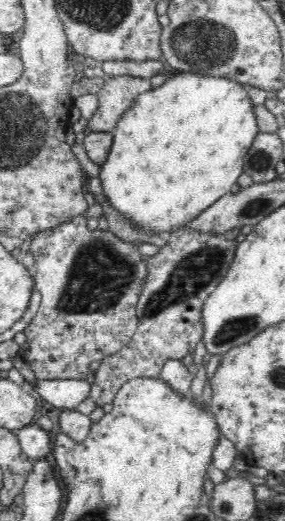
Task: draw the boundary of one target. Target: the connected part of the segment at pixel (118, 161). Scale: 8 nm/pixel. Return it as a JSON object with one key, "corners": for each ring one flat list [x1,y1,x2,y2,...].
{"corners":[[171,71,164,84,153,87,152,90,142,93,134,104,117,120,116,128,113,128,113,143,109,148,107,159,102,163,102,186,104,186,103,194,106,194,112,202,112,206,120,212,120,214,128,214,132,216,136,222,130,222,134,226,138,226,140,230,148,230,148,232,166,233,172,232,178,226,184,226,195,219,200,212,204,212,209,206,212,206,219,198,227,195,232,190,234,184,237,184,239,176,243,173,245,154,249,148,253,146,254,139,259,132,258,119,255,113,255,104,248,93,248,86,238,83,233,78,221,78,220,76,204,76,195,72,175,72]]}

